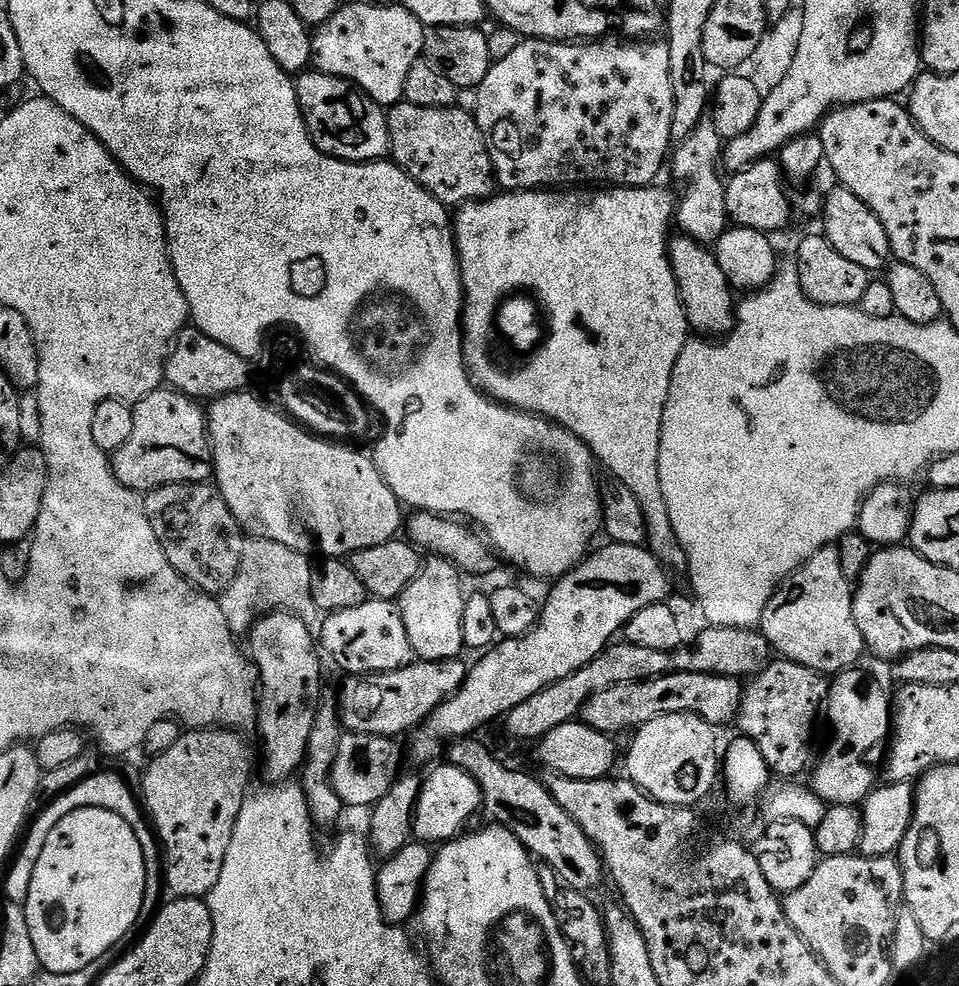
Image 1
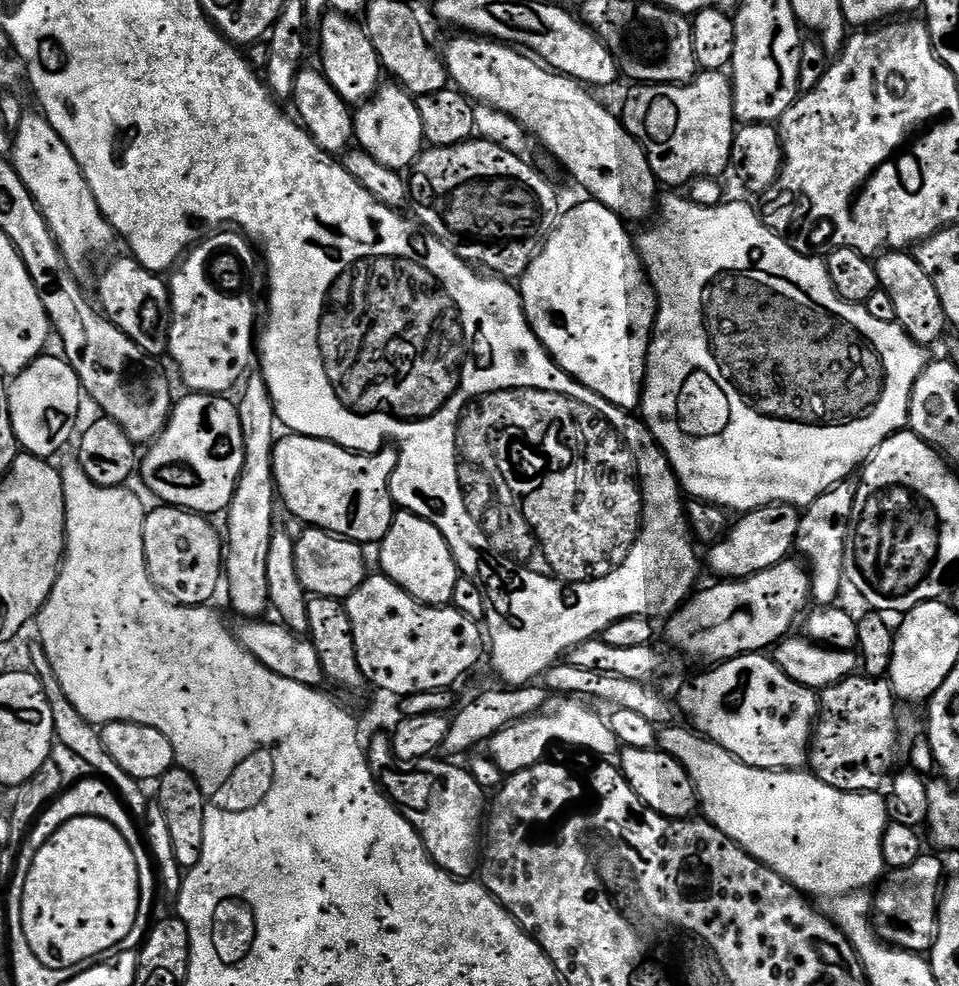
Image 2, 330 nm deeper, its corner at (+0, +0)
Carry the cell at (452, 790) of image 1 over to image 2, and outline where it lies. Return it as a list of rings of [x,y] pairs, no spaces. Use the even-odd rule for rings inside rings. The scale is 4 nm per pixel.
[[[580,698],[549,699],[543,710],[498,730],[498,734],[494,734],[491,740],[487,741],[487,755],[505,774],[521,772],[541,763],[545,759],[544,751],[551,744],[573,744],[576,748],[597,752],[600,755],[597,757],[600,758],[615,757],[618,752],[618,741],[607,719],[603,715],[600,717],[594,709],[587,708],[584,704],[587,703]]]

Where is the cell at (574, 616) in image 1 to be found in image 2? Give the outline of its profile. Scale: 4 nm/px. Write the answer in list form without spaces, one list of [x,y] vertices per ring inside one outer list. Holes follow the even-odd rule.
[[[767,504],[745,512],[740,520],[729,527],[723,540],[707,549],[706,564],[717,572],[717,577],[724,580],[741,580],[762,570],[770,570],[770,566],[778,566],[778,562],[789,559],[796,546],[796,535],[802,512],[794,504]]]

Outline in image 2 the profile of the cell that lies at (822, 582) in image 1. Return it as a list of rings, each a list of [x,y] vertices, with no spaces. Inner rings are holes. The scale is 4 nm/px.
[[[846,479],[826,490],[826,494],[803,509],[795,551],[801,552],[799,555],[807,567],[808,575],[812,577],[812,600],[817,605],[831,605],[835,601],[832,599],[839,594],[840,587],[845,587],[844,546],[848,542],[848,524],[852,520],[855,497],[856,484],[851,479]]]

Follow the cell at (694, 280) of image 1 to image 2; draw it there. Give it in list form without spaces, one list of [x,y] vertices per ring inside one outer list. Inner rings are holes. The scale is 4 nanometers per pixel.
[[[456,34],[452,41],[448,44],[448,49],[443,49],[442,55],[444,58],[444,65],[448,68],[448,75],[451,83],[455,85],[459,91],[463,92],[469,100],[473,102],[479,102],[481,104],[489,104],[494,106],[498,110],[502,110],[506,114],[510,114],[510,118],[514,118],[521,126],[524,127],[524,131],[535,135],[538,139],[544,143],[544,148],[585,188],[587,195],[593,200],[597,200],[602,206],[606,206],[610,210],[614,210],[614,214],[618,214],[620,219],[625,222],[631,222],[631,220],[644,220],[648,215],[655,213],[658,208],[658,195],[656,196],[656,188],[658,189],[658,181],[655,174],[652,172],[652,167],[648,161],[648,156],[644,152],[644,148],[636,141],[632,135],[627,132],[623,126],[621,117],[616,116],[607,108],[604,104],[599,104],[594,97],[593,93],[589,91],[585,85],[581,84],[579,80],[571,80],[568,76],[563,76],[560,72],[554,72],[551,68],[545,66],[541,61],[533,58],[529,53],[510,44],[501,44],[498,40],[489,40],[487,36],[477,36],[475,34]]]

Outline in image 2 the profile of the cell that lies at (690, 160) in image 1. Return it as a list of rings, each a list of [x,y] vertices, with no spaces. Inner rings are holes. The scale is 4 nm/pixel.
[[[701,71],[696,79],[689,80],[686,84],[641,84],[637,83],[636,88],[628,96],[628,101],[624,104],[624,112],[622,111],[622,123],[627,132],[638,141],[644,148],[644,152],[648,156],[648,161],[652,167],[657,181],[661,185],[664,184],[684,184],[691,185],[692,181],[701,178],[720,178],[723,177],[724,171],[729,171],[732,162],[732,143],[736,137],[736,129],[738,121],[736,119],[736,111],[734,110],[734,102],[732,101],[732,82],[731,79],[723,71],[709,72]]]

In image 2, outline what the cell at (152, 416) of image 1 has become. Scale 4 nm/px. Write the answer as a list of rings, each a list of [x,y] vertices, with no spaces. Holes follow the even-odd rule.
[[[193,392],[184,394],[184,397],[177,399],[172,405],[172,414],[168,418],[168,424],[160,431],[160,435],[147,445],[145,454],[138,464],[138,476],[144,479],[144,484],[157,496],[157,501],[163,502],[165,505],[173,508],[187,508],[190,512],[198,512],[201,516],[209,518],[215,517],[215,512],[220,514],[227,513],[230,506],[230,498],[234,498],[234,490],[238,486],[238,474],[242,474],[242,458],[244,457],[244,447],[242,446],[242,422],[238,422],[238,410],[235,403],[227,395],[210,396],[206,392]]]

